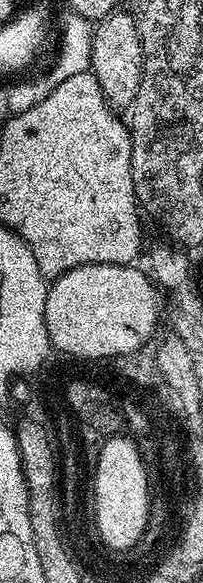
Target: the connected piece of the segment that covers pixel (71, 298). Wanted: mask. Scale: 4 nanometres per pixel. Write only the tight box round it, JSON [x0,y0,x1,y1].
[45,263,161,360]

